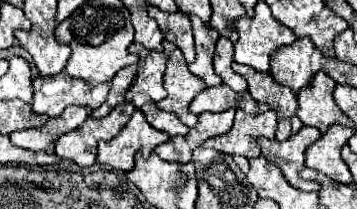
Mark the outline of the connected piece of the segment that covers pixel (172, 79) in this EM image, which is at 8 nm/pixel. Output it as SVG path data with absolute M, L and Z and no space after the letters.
M175 48L169 54L165 70L167 98L163 98L157 106L167 112L175 112L179 120L191 128L197 124L197 116L189 112L189 104L201 92L201 88L205 88L205 82L189 72L181 50Z

